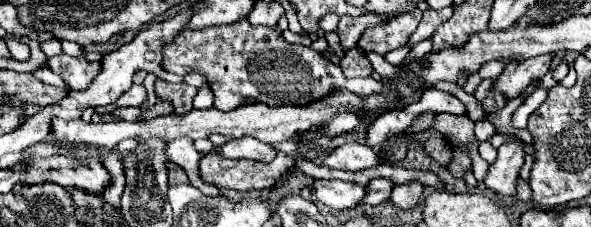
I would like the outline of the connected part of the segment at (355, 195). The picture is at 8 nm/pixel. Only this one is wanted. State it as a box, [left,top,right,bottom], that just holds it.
[314,180,368,210]

